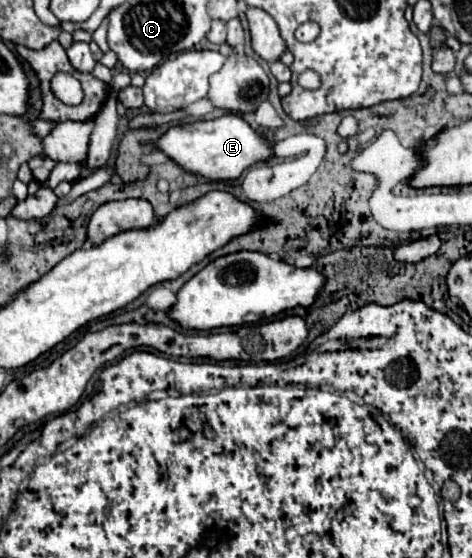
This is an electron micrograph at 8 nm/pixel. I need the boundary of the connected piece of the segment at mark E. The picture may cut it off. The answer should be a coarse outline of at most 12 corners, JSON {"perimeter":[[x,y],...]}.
{"perimeter":[[240,115],[174,125],[154,147],[184,171],[232,181],[266,161]]}

